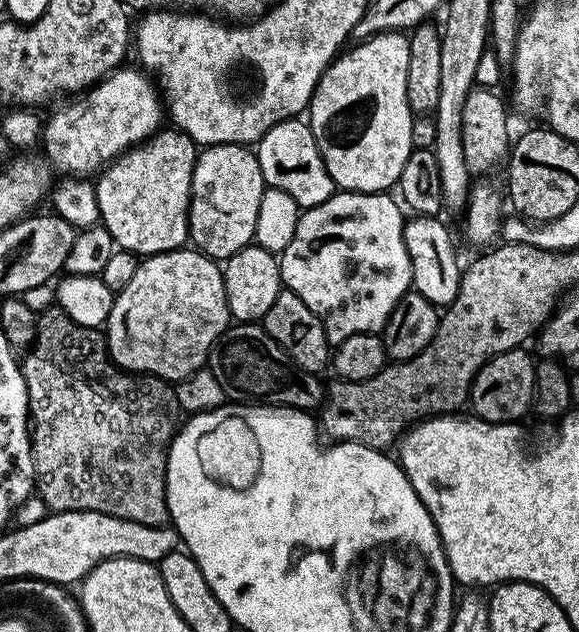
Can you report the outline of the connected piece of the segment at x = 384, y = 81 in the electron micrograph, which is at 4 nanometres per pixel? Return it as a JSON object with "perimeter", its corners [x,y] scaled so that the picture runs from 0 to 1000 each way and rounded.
{"perimeter":[[[698,51],[691,52],[653,52],[608,73],[611,78],[598,76],[566,106],[560,119],[551,125],[546,141],[541,142],[541,153],[534,160],[530,174],[530,196],[535,207],[544,214],[544,226],[554,241],[554,250],[561,255],[565,271],[572,277],[577,294],[584,301],[604,305],[661,305],[679,297],[693,285],[696,258],[712,245],[715,234],[710,226],[710,201],[717,180],[706,172],[703,163],[703,93],[706,92],[706,59]]]}

